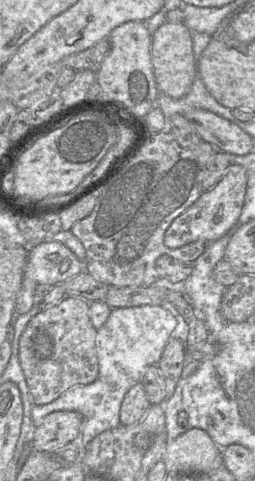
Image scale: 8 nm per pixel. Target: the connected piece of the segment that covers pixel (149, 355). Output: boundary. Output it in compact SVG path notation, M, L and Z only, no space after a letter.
M143 305L137 307L114 308L105 322L97 330L96 350L98 356L98 377L87 385L75 385L63 392L57 399L44 405L35 405L31 410L34 427L43 423L44 418L55 411L76 411L83 417L78 441L84 447L100 433L120 425L120 407L125 394L140 382L147 368L157 365L162 352L175 329L177 321L169 310L160 306Z

